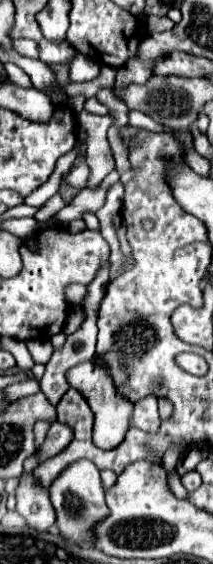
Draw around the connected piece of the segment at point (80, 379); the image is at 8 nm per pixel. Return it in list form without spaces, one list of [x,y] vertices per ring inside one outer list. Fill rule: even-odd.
[[[95,358],[89,362],[81,362],[81,364],[73,366],[71,370],[67,370],[67,382],[69,382],[69,386],[77,386],[77,390],[83,390],[87,394],[87,400],[91,402],[91,410],[95,410],[93,442],[103,450],[111,450],[111,448],[119,446],[119,442],[123,442],[129,429],[133,404],[121,396],[117,390],[111,390],[111,380],[107,378],[107,374],[103,374],[103,366],[99,366],[99,362],[95,362]]]

